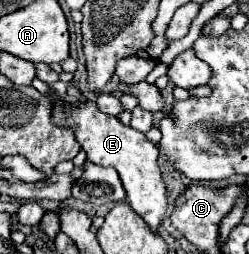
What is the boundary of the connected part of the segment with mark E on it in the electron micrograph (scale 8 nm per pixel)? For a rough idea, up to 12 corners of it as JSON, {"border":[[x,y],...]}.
{"border":[[86,106],[54,122],[92,164],[118,170],[130,206],[158,232],[168,188],[158,146]]}

